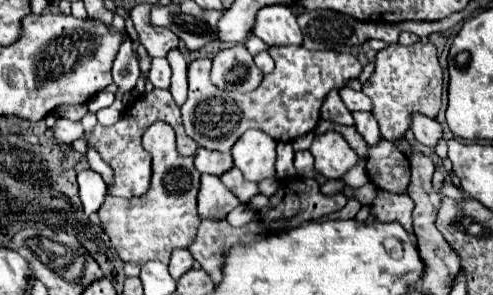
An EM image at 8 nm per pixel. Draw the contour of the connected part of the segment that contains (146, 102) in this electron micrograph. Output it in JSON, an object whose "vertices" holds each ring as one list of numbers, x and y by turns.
{"vertices":[[151,90,145,96,137,98,121,116,119,122,115,122,113,126,101,126,97,124,93,128,93,132,89,136,85,136,87,144,91,144,99,156,113,168,115,174,115,186,113,186,113,194,121,196,121,198,133,198,133,196,143,196,149,190,149,178,151,178,151,156,147,150,143,150,141,146,141,136,143,132,153,124,153,122,167,122,173,126,173,130,177,132,177,148,181,154,193,154,197,152,197,144,185,134,183,124,181,124,181,114,179,114,179,106,175,104,173,96,169,90]]}

